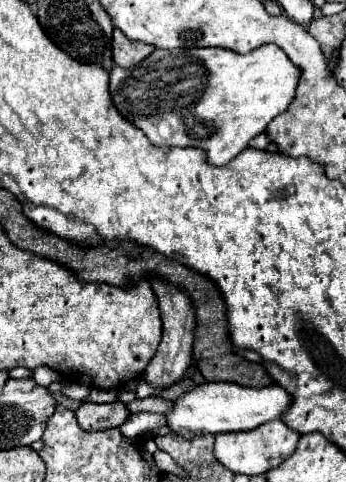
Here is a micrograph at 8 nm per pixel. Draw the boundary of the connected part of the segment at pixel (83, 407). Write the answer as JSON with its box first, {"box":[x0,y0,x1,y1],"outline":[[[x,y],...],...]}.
{"box":[75,401,129,431],"outline":[[[121,401],[99,405],[99,403],[81,403],[75,411],[77,423],[85,431],[101,431],[101,429],[113,429],[125,423],[129,417],[129,411]]]}

